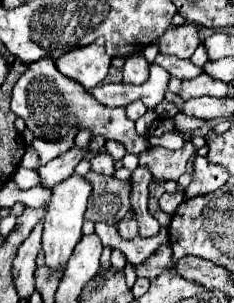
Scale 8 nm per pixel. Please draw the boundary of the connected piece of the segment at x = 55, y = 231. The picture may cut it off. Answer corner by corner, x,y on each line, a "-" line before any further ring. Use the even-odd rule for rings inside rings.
72,174
68,180
64,180
52,188
52,200
46,206
44,234
42,234
44,264
50,270
66,268
74,246
82,238
82,222
84,222
84,210
86,210
88,198
90,198
90,182
78,174

